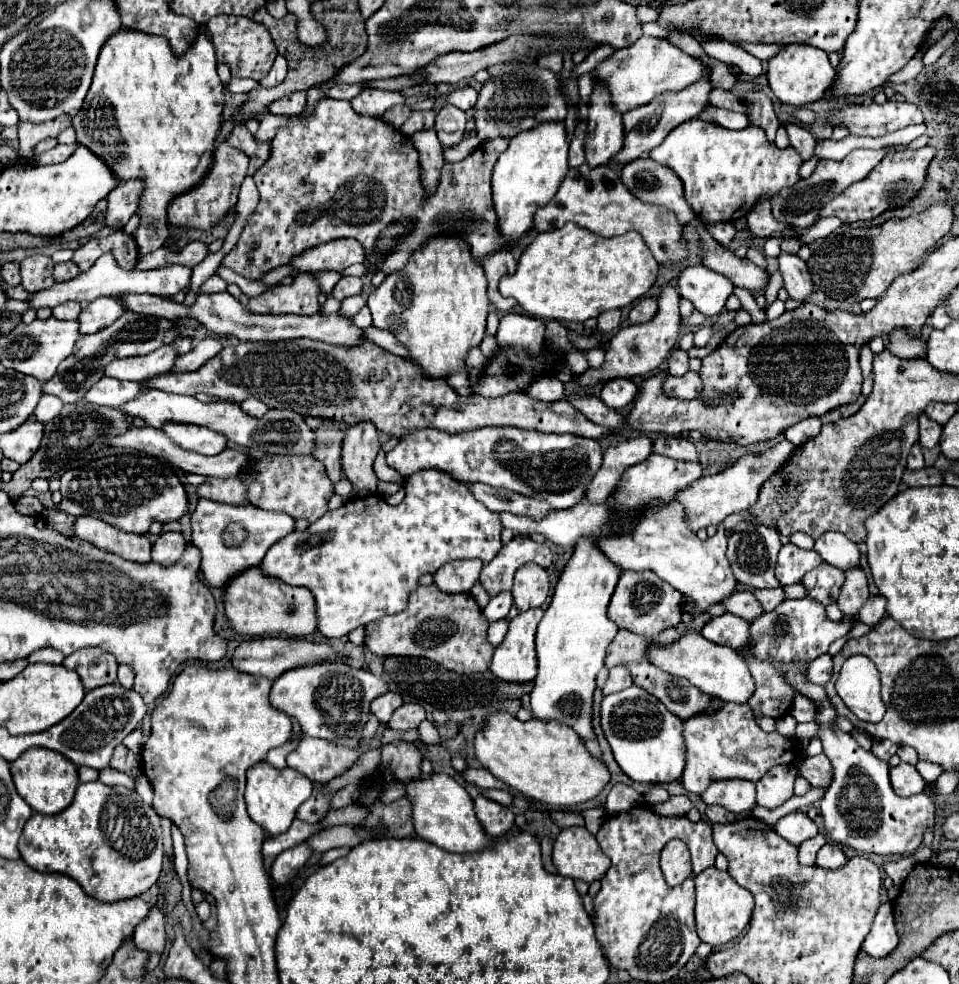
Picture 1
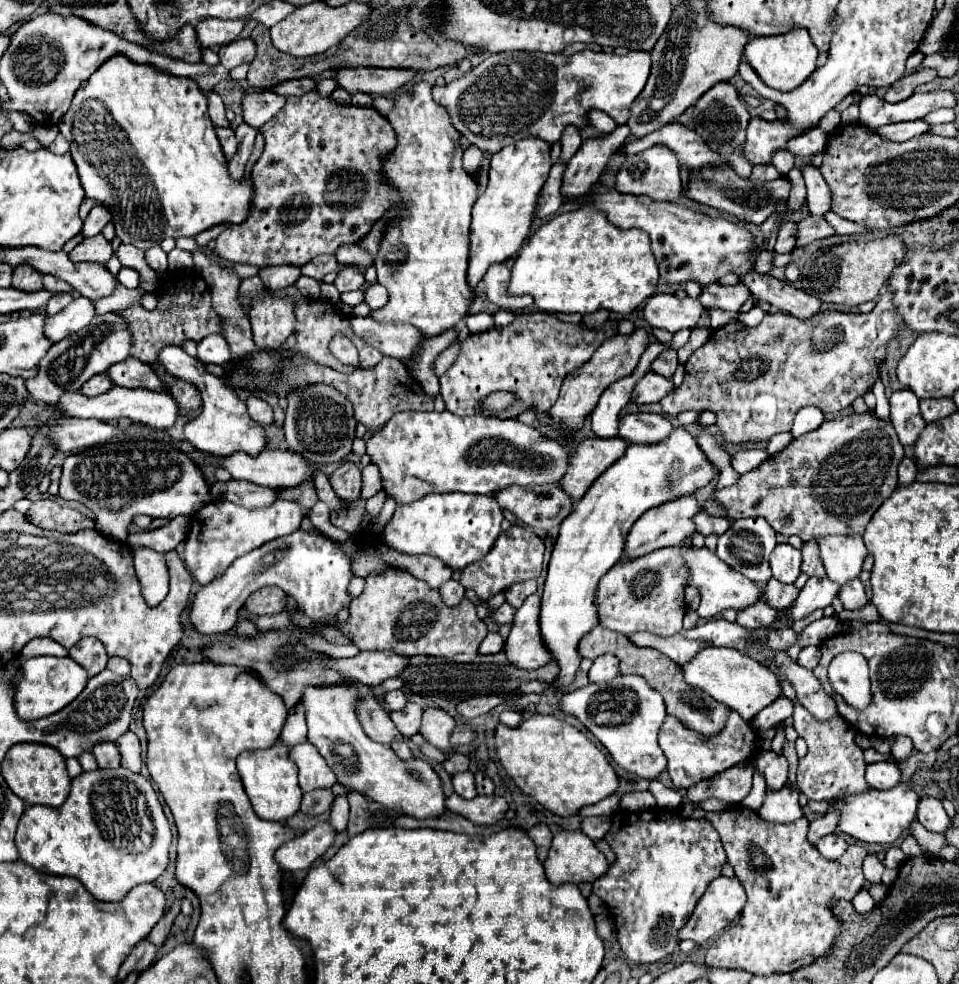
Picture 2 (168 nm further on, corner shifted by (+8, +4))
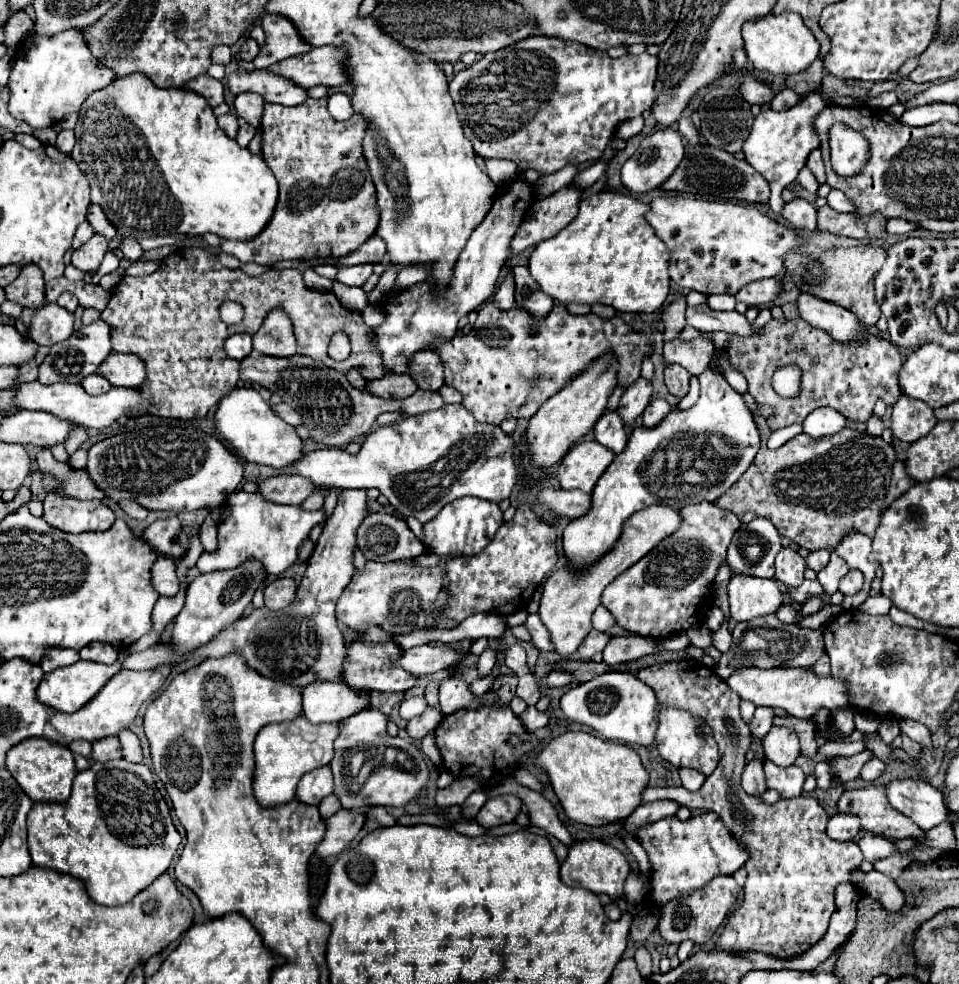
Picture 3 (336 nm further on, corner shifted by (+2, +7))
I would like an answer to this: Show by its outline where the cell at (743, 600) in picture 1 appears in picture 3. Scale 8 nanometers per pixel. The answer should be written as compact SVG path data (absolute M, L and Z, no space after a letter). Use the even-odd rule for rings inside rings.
M782 604L782 606L774 612L774 616L776 616L780 622L784 622L784 624L794 624L794 622L798 620L798 612L796 612L796 608L794 608L792 604Z

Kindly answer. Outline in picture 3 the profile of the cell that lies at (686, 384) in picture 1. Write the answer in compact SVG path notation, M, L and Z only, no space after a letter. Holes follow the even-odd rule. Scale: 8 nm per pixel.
M638 378L630 388L626 388L618 406L618 412L626 424L634 422L634 418L638 418L644 412L646 404L650 402L652 392L654 392L652 382L646 378Z

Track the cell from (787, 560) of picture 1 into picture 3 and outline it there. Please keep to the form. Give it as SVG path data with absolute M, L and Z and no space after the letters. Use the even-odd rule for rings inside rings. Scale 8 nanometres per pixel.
M782 548L776 556L776 580L780 580L786 586L798 586L804 580L804 558L792 550L792 548Z

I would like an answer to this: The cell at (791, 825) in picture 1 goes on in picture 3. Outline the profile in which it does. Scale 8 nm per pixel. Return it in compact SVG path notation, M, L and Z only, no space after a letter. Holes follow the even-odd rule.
M764 762L766 772L766 786L768 790L776 790L780 798L798 798L802 794L802 784L806 780L804 772L798 766L780 768L774 762Z

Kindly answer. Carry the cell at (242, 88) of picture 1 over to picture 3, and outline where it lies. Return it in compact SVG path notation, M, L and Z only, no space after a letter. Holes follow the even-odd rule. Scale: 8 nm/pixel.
M68 28L58 36L32 34L24 40L14 56L12 72L8 78L8 108L18 120L28 122L32 128L48 128L62 120L64 114L78 112L90 92L104 88L114 80L114 72L106 68L86 44L84 32Z

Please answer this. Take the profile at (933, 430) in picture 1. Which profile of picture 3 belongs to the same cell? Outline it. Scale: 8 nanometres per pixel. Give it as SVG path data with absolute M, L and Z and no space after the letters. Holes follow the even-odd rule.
M900 396L892 408L894 436L902 442L916 442L920 436L926 436L936 426L934 412L922 400L910 400L910 396Z

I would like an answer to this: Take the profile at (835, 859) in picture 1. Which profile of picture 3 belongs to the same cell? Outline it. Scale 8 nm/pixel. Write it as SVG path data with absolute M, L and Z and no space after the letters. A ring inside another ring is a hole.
M836 814L828 820L826 834L832 836L832 840L836 842L848 842L858 834L858 830L860 830L858 818L854 818L852 814Z

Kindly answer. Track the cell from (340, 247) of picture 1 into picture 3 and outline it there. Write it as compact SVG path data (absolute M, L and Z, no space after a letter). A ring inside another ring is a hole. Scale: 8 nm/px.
M374 234L370 240L366 240L366 244L362 244L362 248L356 248L356 252L350 252L348 256L344 256L342 260L338 260L338 268L348 268L348 266L356 266L356 264L376 264L382 262L386 254L386 244L384 240Z

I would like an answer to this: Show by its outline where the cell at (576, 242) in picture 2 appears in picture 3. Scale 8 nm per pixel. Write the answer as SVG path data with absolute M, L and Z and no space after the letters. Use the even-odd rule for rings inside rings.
M600 192L582 200L576 218L552 238L534 246L528 270L558 304L608 304L618 312L656 312L670 290L666 244L644 220L648 204L620 194Z

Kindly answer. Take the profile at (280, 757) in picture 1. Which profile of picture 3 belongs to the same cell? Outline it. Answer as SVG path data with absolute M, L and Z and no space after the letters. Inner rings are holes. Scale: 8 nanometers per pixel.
M314 682L302 690L302 716L312 724L338 722L368 708L366 696L354 696L342 684Z

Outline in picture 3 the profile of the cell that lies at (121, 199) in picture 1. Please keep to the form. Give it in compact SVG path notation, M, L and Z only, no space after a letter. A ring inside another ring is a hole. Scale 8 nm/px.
M80 224L78 230L76 230L76 236L74 236L74 242L72 242L72 248L78 248L82 244L86 244L90 240L90 236L94 236L94 228L90 228L90 224Z

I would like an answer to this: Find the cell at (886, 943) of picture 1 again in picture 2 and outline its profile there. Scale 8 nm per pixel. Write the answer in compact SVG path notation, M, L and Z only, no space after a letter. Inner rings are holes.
M860 889L860 891L854 895L852 905L854 905L854 909L856 909L858 913L868 913L868 911L872 911L872 907L874 907L876 903L874 903L874 899L868 895L866 889Z

